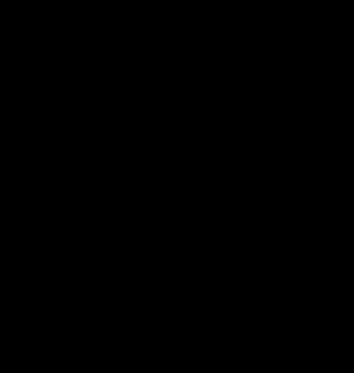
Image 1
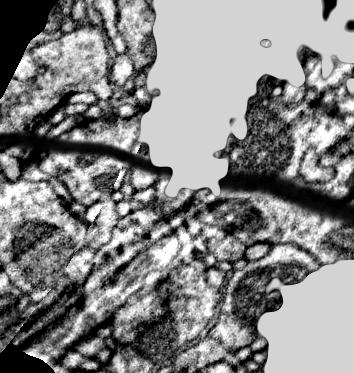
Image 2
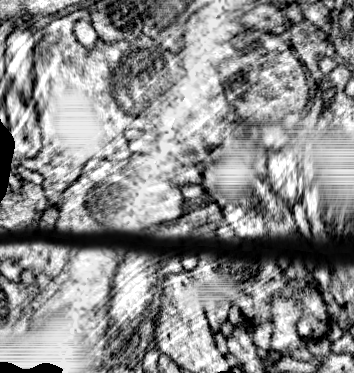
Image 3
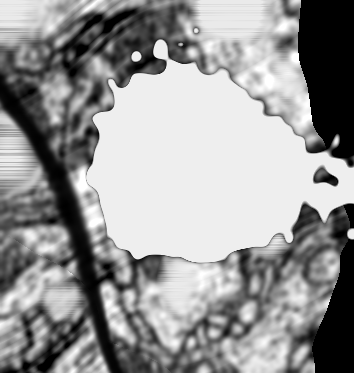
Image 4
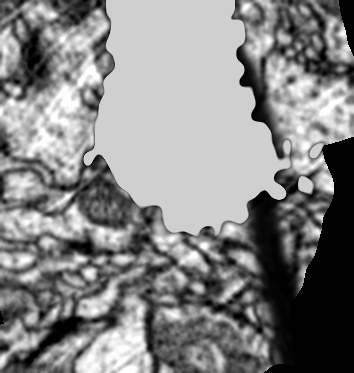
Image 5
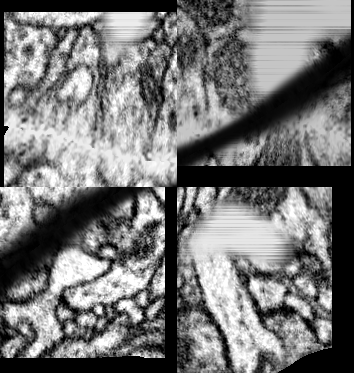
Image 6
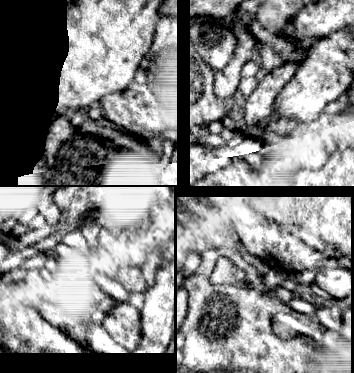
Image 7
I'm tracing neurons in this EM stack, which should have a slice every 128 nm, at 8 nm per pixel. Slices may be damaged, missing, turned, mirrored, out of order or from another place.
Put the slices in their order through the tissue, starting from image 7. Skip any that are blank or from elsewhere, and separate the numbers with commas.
7, 4, 2, 3, 6, 5

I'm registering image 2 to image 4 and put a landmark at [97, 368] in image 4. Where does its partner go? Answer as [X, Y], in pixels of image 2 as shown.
[311, 150]

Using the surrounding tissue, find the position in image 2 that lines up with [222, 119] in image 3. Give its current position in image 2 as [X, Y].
[162, 251]

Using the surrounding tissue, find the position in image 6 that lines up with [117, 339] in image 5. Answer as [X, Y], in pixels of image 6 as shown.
[256, 339]

